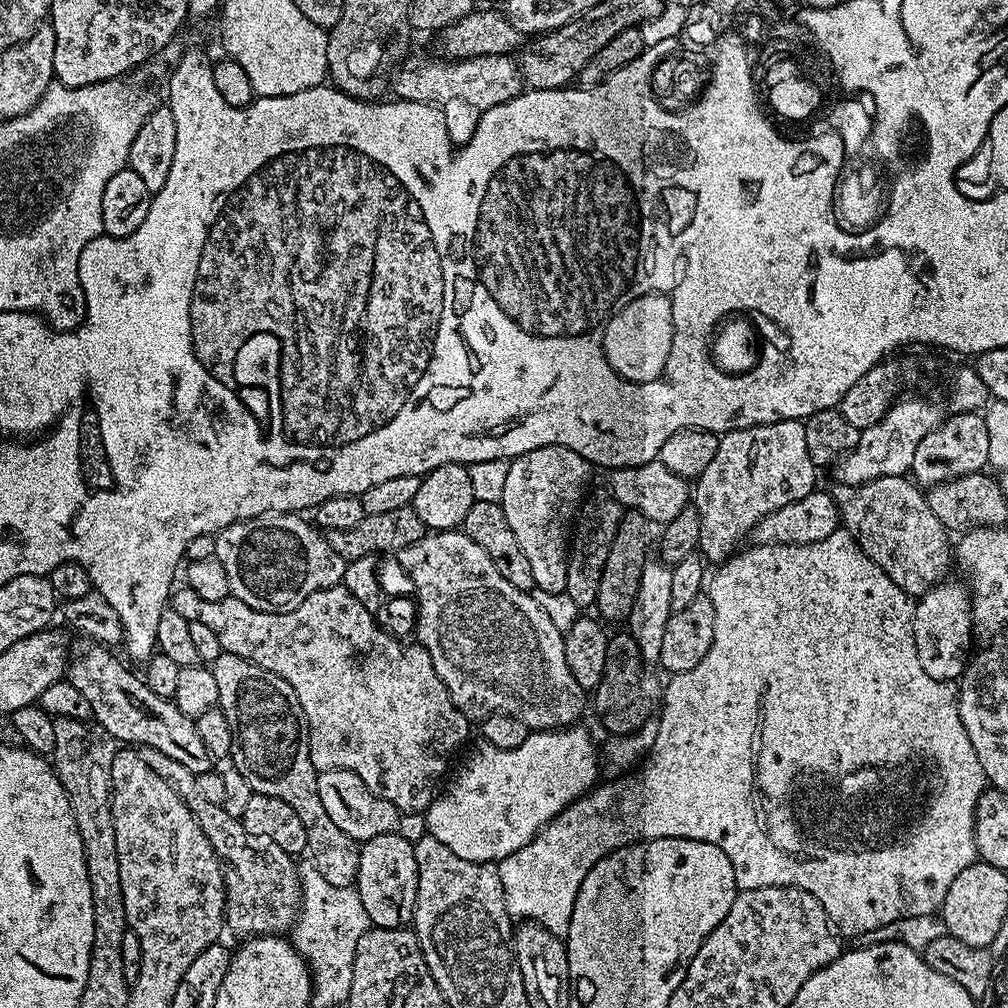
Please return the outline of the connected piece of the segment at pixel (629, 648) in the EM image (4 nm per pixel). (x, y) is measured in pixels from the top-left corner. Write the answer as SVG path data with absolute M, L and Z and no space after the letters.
M627 631L609 635L606 646L606 670L602 670L602 682L594 690L596 712L604 728L612 736L628 735L638 730L647 720L657 715L662 704L662 680L651 672L642 658L634 638Z

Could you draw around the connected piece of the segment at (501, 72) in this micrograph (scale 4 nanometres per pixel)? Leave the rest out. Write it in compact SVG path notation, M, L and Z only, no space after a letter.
M508 54L475 56L465 60L439 59L435 60L432 56L409 55L395 73L395 95L401 100L413 100L437 106L452 104L457 100L468 108L477 108L477 113L482 114L494 106L510 102L514 97L519 96L525 87L524 78L520 75L519 63Z

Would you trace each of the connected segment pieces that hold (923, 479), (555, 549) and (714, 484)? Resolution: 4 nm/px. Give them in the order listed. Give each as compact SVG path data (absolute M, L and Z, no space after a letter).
M952 412L945 415L940 425L914 450L914 462L910 476L921 489L927 490L936 484L945 484L966 474L985 471L989 467L989 437L986 422L980 412Z
M542 446L538 450L530 450L526 454L515 457L510 463L506 486L500 500L502 510L506 514L506 522L510 522L510 530L514 530L514 538L518 538L518 546L522 546L522 554L530 562L530 570L534 570L534 582L539 591L550 595L561 595L566 586L568 573L568 550L570 547L570 529L574 517L589 491L588 471L590 465L586 458L574 454L574 450L554 446Z
M779 420L723 433L710 466L694 481L694 507L702 518L700 556L709 565L723 564L737 551L740 539L747 537L766 514L814 491L816 475L816 463L806 450L806 430L799 420Z

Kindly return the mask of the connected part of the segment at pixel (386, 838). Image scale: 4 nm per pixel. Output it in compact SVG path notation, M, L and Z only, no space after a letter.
M400 832L378 834L378 838L370 838L360 844L358 874L354 887L362 898L362 906L366 906L369 925L378 928L403 928L411 925L418 898L418 862L414 858L415 849L415 843L411 839L408 841Z

